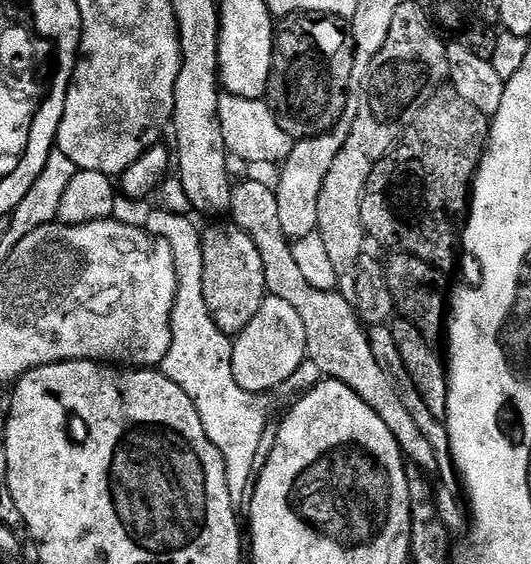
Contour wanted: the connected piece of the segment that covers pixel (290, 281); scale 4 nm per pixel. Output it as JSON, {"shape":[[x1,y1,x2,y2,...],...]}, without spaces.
{"shape":[[243,179,233,187,229,208,231,221,252,238,264,266,267,293,288,303,299,314,304,324,307,359,316,363,323,377,340,381,375,410,377,417,396,438,403,457,417,465,427,477,438,475,435,451,420,433,405,409,393,383,380,370,370,348,367,331,358,319,353,303,340,292,316,290,308,285,292,257,292,246,280,230,277,193,257,182]]}

